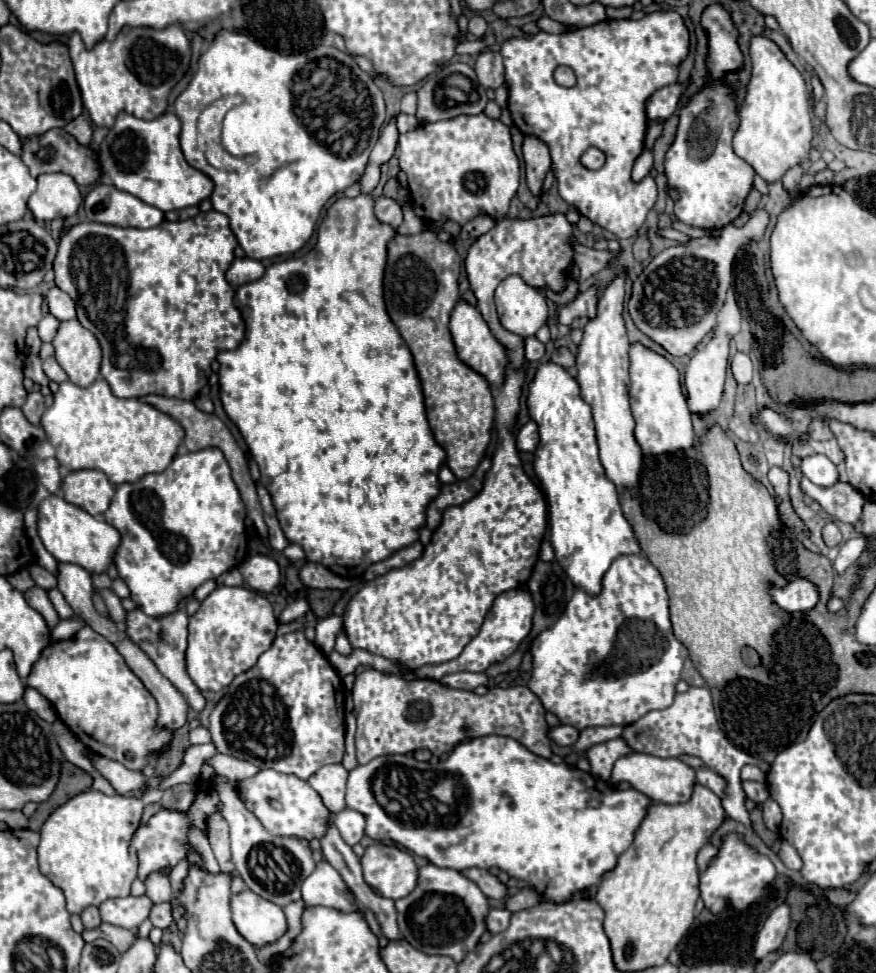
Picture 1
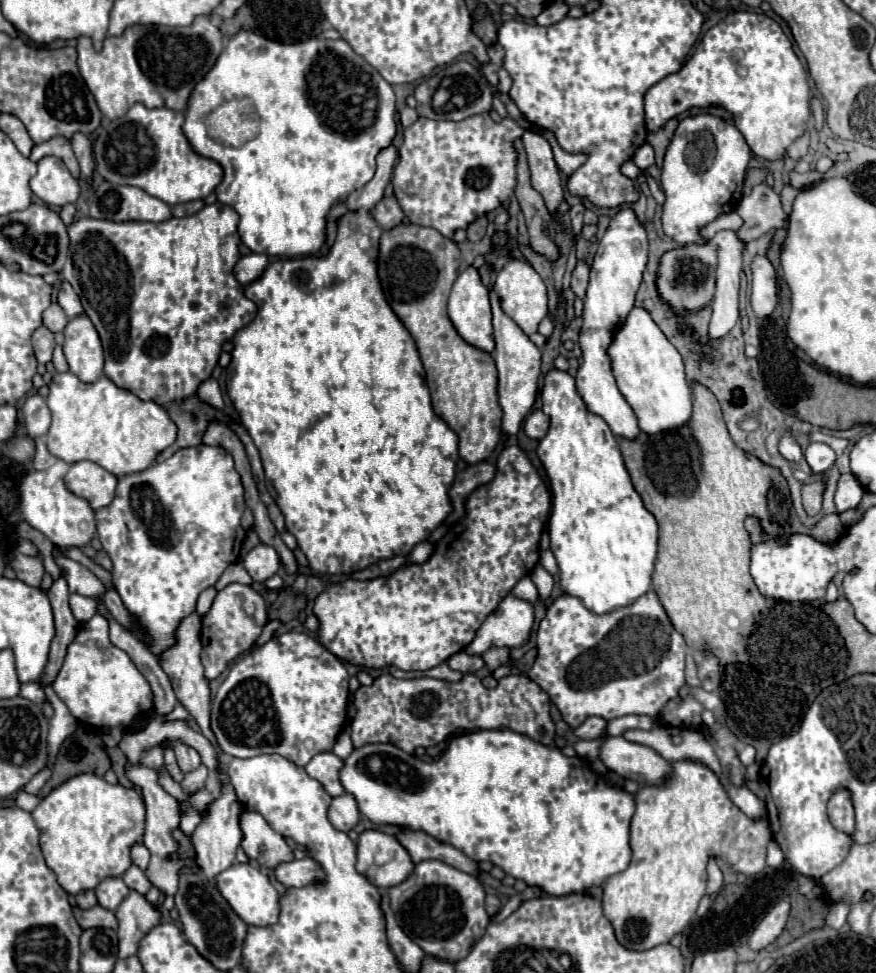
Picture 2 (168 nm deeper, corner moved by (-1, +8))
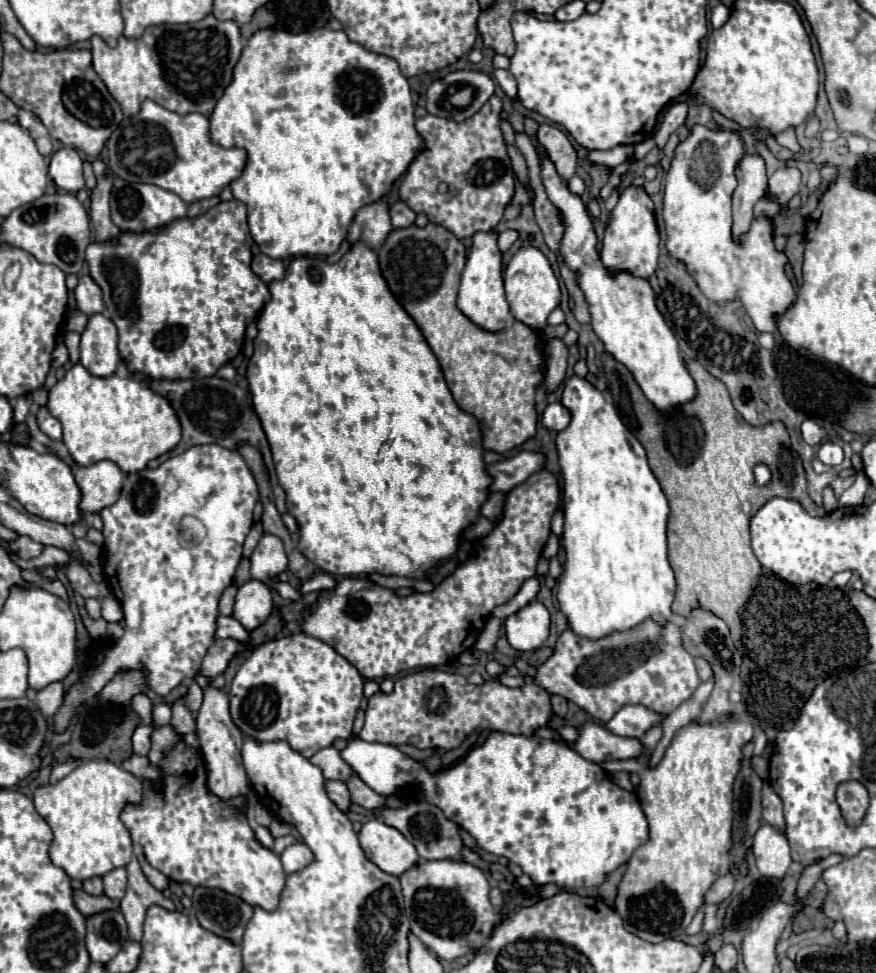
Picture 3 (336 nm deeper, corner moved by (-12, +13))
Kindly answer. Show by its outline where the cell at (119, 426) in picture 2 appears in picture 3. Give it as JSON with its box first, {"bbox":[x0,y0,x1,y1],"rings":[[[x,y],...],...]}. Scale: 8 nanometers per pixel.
{"bbox":[48,363,182,473],"rings":[[[80,363],[66,371],[66,375],[50,389],[48,409],[62,423],[64,443],[78,465],[92,465],[102,459],[108,459],[114,461],[124,473],[142,471],[148,461],[174,449],[182,437],[182,427],[170,401],[154,393],[144,381],[116,373],[110,377],[94,377]]]}

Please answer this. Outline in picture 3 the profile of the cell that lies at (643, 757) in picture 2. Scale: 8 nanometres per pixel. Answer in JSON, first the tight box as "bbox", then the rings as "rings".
{"bbox":[574,723,644,763],"rings":[[[584,723],[580,729],[580,739],[574,743],[574,749],[594,763],[612,761],[612,759],[638,759],[644,753],[640,739],[620,737],[606,731],[598,723]]]}

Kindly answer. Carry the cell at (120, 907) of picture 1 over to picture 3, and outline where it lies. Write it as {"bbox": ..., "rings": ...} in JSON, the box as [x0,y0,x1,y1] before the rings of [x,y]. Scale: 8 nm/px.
{"bbox":[102,867,128,901],"rings":[[[118,867],[102,877],[104,881],[104,895],[108,895],[112,901],[120,901],[126,893],[126,883],[128,883],[128,871],[126,867]]]}

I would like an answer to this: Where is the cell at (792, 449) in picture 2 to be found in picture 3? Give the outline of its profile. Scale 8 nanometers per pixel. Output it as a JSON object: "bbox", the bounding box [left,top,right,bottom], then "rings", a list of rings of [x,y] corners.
{"bbox":[800,419,826,445],"rings":[[[806,419],[806,421],[802,423],[800,431],[802,431],[802,439],[804,439],[804,443],[808,443],[808,445],[818,445],[818,443],[822,441],[824,433],[826,433],[826,429],[818,427],[818,425],[816,425],[814,421],[810,421],[810,419]]]}

